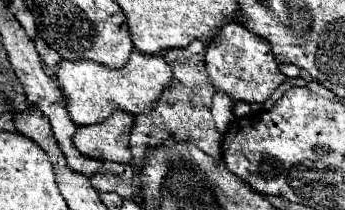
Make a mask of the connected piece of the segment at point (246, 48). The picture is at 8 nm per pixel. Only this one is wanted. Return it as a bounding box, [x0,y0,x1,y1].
[205,24,287,104]

